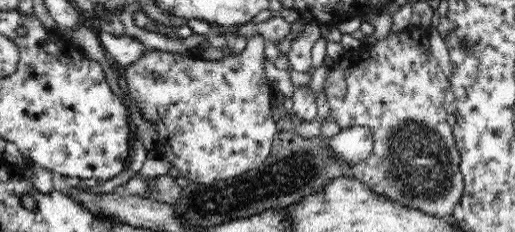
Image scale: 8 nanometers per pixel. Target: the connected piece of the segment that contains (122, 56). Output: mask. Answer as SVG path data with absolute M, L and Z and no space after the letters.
M102 31L98 37L104 50L110 53L118 64L125 67L136 63L148 51L140 41L128 35L115 37L110 33Z

